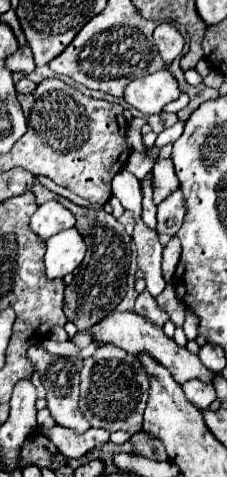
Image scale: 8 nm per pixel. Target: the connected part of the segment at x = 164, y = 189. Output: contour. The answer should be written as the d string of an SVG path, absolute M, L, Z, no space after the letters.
M171 159L157 161L151 175L153 175L153 201L155 201L155 205L159 205L175 189L179 189L179 179L175 175Z

